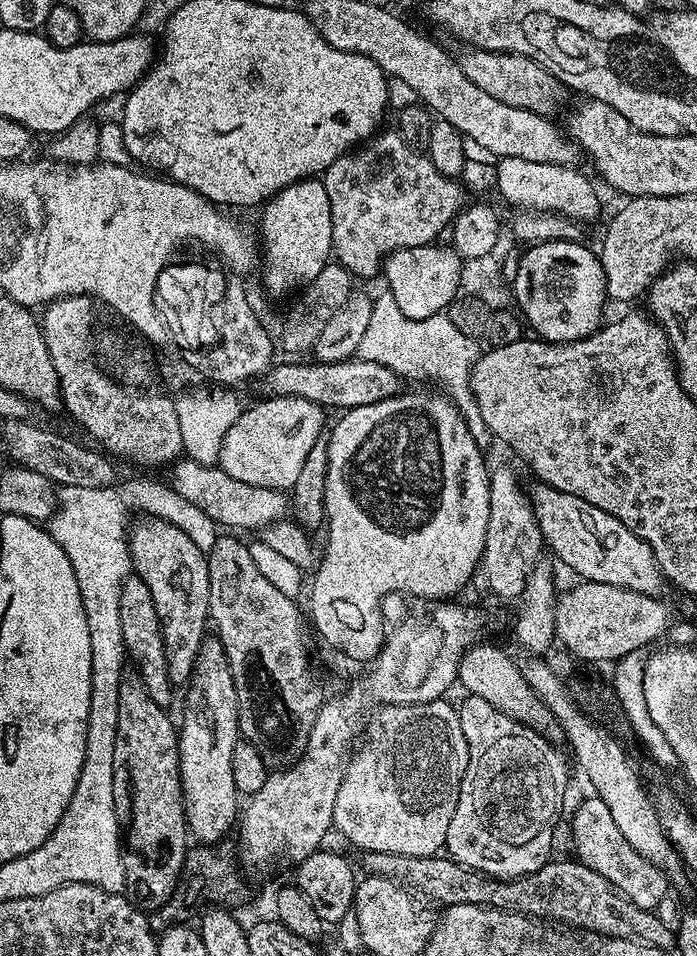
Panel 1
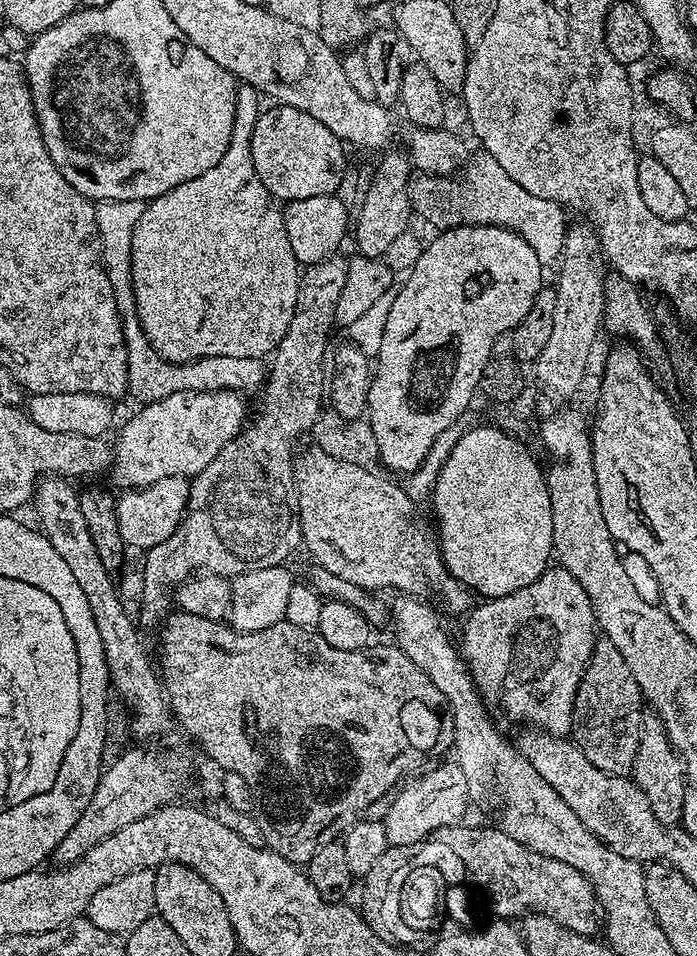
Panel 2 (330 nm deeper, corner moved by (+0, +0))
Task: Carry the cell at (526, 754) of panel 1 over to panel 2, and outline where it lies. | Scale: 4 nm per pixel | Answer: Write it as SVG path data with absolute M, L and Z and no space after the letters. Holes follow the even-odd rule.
M549 567L530 586L514 590L514 594L497 596L477 603L467 613L464 624L462 656L476 687L485 701L497 700L516 720L536 730L546 730L553 738L564 738L572 731L572 710L576 707L576 691L592 647L598 639L596 615L590 598L565 568Z

